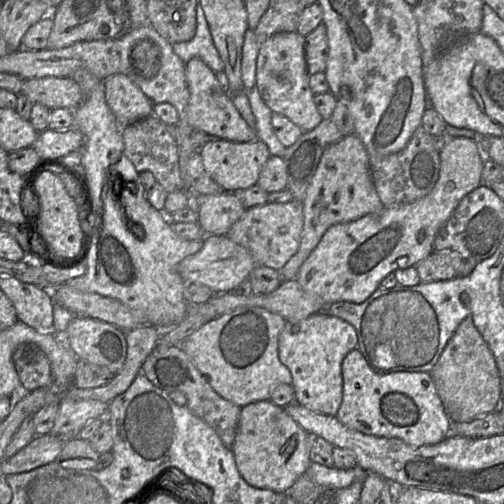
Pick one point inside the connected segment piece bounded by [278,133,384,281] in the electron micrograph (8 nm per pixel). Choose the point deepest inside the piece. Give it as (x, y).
(342, 190)

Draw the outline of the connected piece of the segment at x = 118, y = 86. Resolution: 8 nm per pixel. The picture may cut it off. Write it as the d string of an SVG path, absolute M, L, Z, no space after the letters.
M113 74L103 80L105 100L120 127L153 115L153 103L124 74Z

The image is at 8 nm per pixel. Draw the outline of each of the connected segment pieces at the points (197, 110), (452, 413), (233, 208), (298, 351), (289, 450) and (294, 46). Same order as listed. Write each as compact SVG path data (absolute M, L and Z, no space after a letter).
M194 57L185 63L185 78L190 93L187 105L188 124L216 138L233 142L251 142L257 139L257 134L241 116L230 93L225 93L217 78L216 73L209 68L203 60Z
M471 317L459 324L430 374L452 422L469 422L500 408L502 391L495 359Z
M232 192L199 195L198 223L206 235L226 235L246 211Z
M326 312L312 314L297 323L286 321L278 338L278 355L291 373L294 402L312 411L336 416L342 402L341 364L346 354L356 346L355 328Z
M262 400L241 407L232 452L242 478L251 486L287 493L311 463L308 433L290 417L284 407Z
M298 32L274 34L259 47L256 68L256 83L265 104L272 112L287 117L303 132L313 130L323 120L309 85L305 38Z

